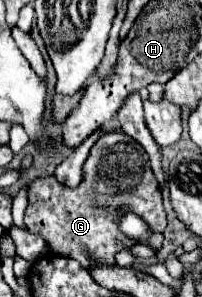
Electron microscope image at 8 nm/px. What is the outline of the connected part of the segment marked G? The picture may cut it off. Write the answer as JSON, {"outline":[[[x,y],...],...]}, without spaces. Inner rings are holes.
{"outline":[[[122,131],[104,133],[94,143],[88,159],[84,161],[82,181],[76,189],[58,183],[54,175],[38,177],[30,183],[28,199],[30,203],[24,217],[28,231],[44,237],[46,245],[54,253],[76,259],[84,269],[90,269],[92,265],[116,265],[114,255],[136,245],[134,239],[126,239],[126,235],[118,231],[114,215],[110,215],[110,211],[102,211],[102,207],[134,211],[146,221],[150,231],[162,233],[166,229],[162,193],[158,179],[154,179],[148,155],[142,151],[142,145],[134,143],[134,139]],[[94,203],[98,203],[98,207],[94,207]]]}

